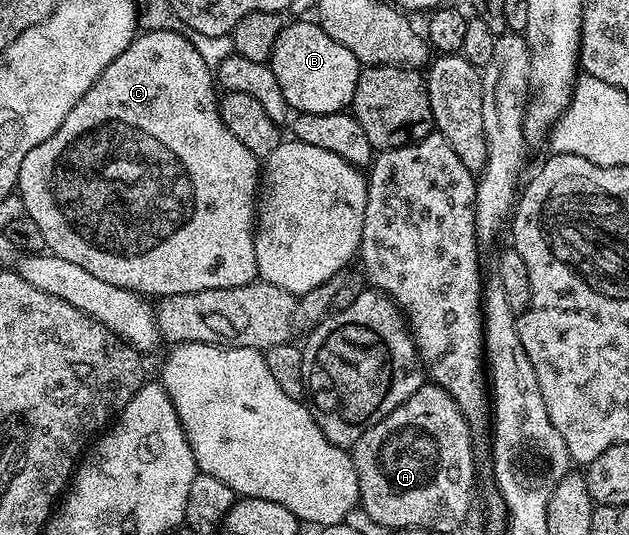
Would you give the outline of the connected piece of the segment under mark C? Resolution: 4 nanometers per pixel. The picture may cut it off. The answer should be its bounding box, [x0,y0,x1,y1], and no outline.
[16,30,261,298]

